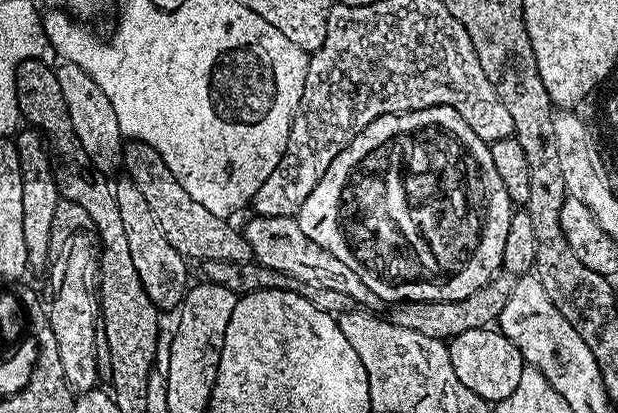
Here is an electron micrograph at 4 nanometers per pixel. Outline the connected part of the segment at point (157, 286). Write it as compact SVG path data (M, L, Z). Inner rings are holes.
M122 177L119 183L113 184L113 188L116 206L120 208L120 217L124 220L124 233L128 233L132 265L136 265L136 273L140 273L140 281L159 312L173 312L186 298L187 260L179 251L172 249L168 237L164 237L164 229L160 229L156 221L156 213L152 213L147 199L141 195L140 189L136 189L136 185L129 177Z

